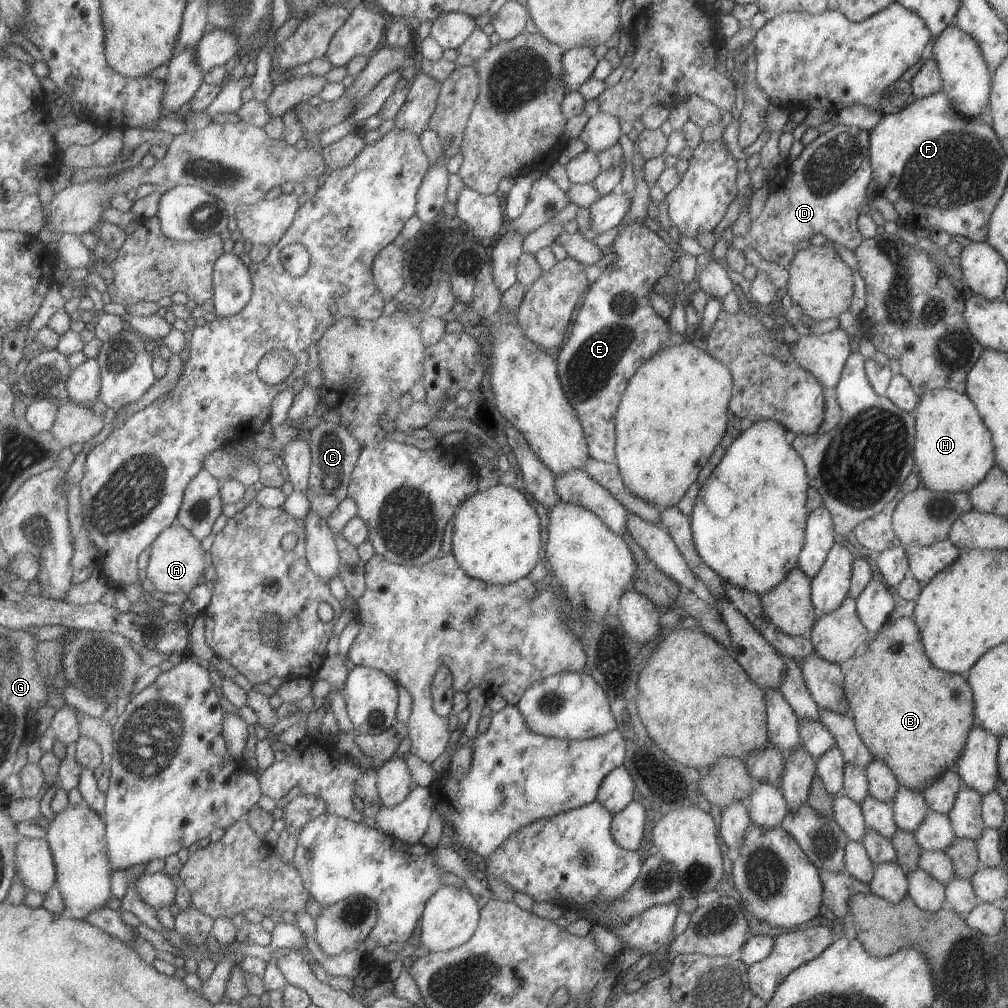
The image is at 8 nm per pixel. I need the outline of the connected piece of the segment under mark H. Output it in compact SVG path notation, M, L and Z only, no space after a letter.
M941 387L926 390L914 408L913 458L921 485L935 492L968 493L995 464L989 429L965 393Z

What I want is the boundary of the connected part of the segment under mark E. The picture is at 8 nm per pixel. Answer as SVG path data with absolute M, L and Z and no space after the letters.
M633 169L633 178L636 182L635 190L630 194L630 205L627 209L626 215L622 220L622 227L617 231L615 238L612 240L612 243L609 246L610 252L615 254L616 258L610 265L602 268L602 271L599 273L599 276L589 284L587 293L585 294L585 298L583 298L583 304L579 308L577 312L577 316L575 316L575 321L573 322L573 326L571 326L571 332L569 332L569 337L567 341L563 344L562 348L559 350L556 359L556 373L558 374L558 379L562 388L562 391L565 393L565 398L569 401L569 404L572 406L573 410L577 413L579 422L582 426L582 431L585 435L585 440L587 443L589 457L592 459L603 461L609 464L613 464L616 462L616 456L614 453L614 444L616 441L616 432L615 432L615 413L623 396L625 387L629 382L629 379L633 376L633 373L637 370L638 366L641 366L642 362L648 361L650 356L656 355L661 349L667 348L669 346L669 338L670 336L670 328L666 323L666 319L655 313L655 310L651 307L649 303L649 293L652 291L653 284L655 281L665 274L672 272L674 268L675 259L673 258L672 244L665 238L664 235L655 234L649 228L645 227L643 220L647 218L647 208L649 208L649 204L651 204L651 197L649 194L649 189L647 188L647 184L643 179L643 173L641 171L635 171Z

